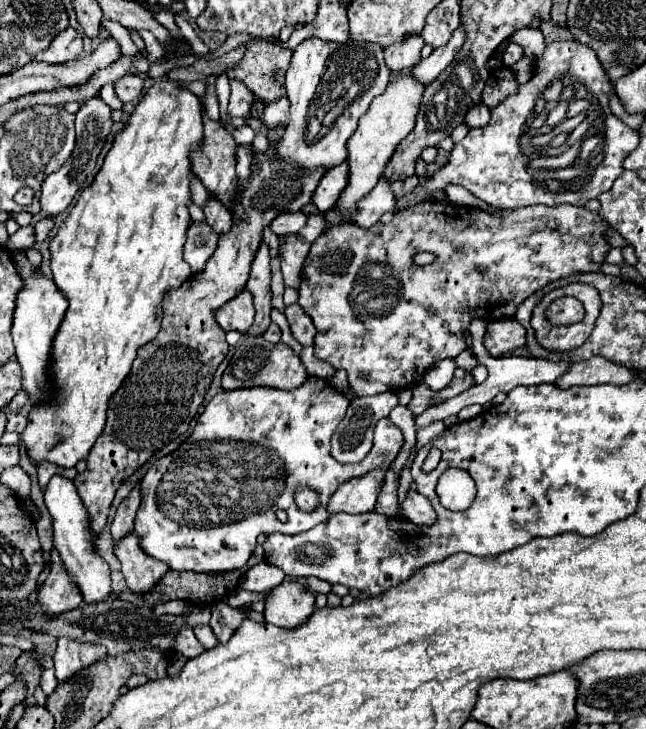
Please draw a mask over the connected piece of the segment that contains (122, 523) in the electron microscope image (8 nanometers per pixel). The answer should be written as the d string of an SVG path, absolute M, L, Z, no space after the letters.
M135 486L131 490L131 494L117 508L117 514L115 514L113 522L111 522L113 542L119 542L129 532L133 532L133 520L135 520L137 510L139 510L139 486Z

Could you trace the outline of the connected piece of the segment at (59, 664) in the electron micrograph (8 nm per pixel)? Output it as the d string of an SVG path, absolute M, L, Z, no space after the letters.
M69 638L57 640L57 650L53 654L55 674L59 682L67 682L81 670L89 668L91 664L103 662L107 658L101 646L85 646L83 642L73 642Z

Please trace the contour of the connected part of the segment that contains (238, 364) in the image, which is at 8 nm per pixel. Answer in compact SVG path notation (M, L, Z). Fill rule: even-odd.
M247 336L231 356L227 370L223 372L223 390L237 388L253 388L253 386L269 386L279 390L295 390L307 380L307 370L301 364L301 358L283 342L273 344L263 336Z

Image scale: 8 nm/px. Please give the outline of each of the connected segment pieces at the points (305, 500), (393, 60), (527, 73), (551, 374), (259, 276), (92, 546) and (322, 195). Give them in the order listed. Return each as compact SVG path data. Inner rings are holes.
M309 486L297 488L297 492L295 492L295 504L303 512L313 512L319 506L319 494L317 494L317 490L313 490Z
M409 38L409 42L403 42L401 46L385 48L385 62L393 74L399 74L403 70L409 70L419 64L421 60L421 48L425 42L419 38Z
M523 56L523 58L521 58L517 64L513 64L511 68L513 68L513 72L517 72L517 80L519 80L521 84L529 82L531 76L533 76L533 62L531 62L527 56Z
M482 319L473 320L468 331L472 340L472 350L480 364L483 364L489 370L489 376L483 384L477 384L477 386L471 386L469 390L461 392L459 396L447 400L447 402L441 402L437 406L429 406L421 416L415 418L415 428L421 430L433 422L439 422L439 420L445 420L449 416L455 416L459 414L461 408L465 406L471 406L471 404L487 404L495 398L495 394L499 392L511 392L513 388L517 386L533 386L533 384L543 384L543 382L555 382L557 378L561 378L569 368L571 368L571 360L559 360L559 362L551 362L551 360L545 360L545 358L533 358L533 356L499 356L499 358L493 358L489 356L484 344L483 336L485 335L487 321Z
M261 242L259 252L251 264L251 276L247 280L247 290L253 294L255 302L255 322L249 328L249 334L263 334L271 324L271 268L269 268L269 246Z
M55 474L47 484L45 506L53 520L53 546L59 552L69 578L79 588L83 602L97 604L97 602L107 600L111 594L111 568L105 562L105 558L97 552L97 544L95 544L97 534L93 534L91 518L89 518L85 506L81 504L75 484L69 478Z
M343 162L341 166L335 166L333 170L327 170L325 176L321 178L317 190L315 190L315 196L313 196L313 204L321 210L321 212L327 212L329 208L335 206L339 194L343 192L345 188L345 182L347 182L347 162Z

